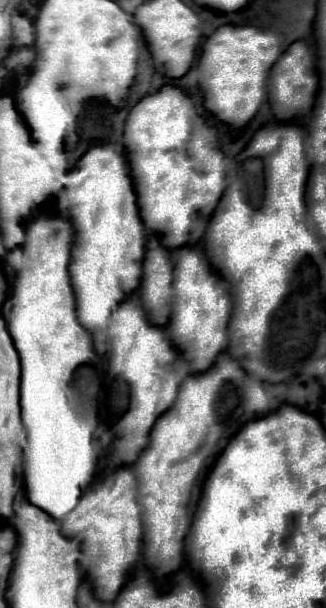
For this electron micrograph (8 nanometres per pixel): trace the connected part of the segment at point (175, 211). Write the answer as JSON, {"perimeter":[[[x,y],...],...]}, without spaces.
{"perimeter":[[[164,86],[156,94],[144,96],[128,114],[122,146],[126,152],[126,160],[130,160],[130,176],[138,198],[140,218],[148,230],[158,232],[162,246],[168,250],[198,244],[208,228],[212,212],[222,198],[224,156],[218,150],[216,142],[216,132],[206,126],[204,118],[198,116],[192,100],[176,86]]]}

